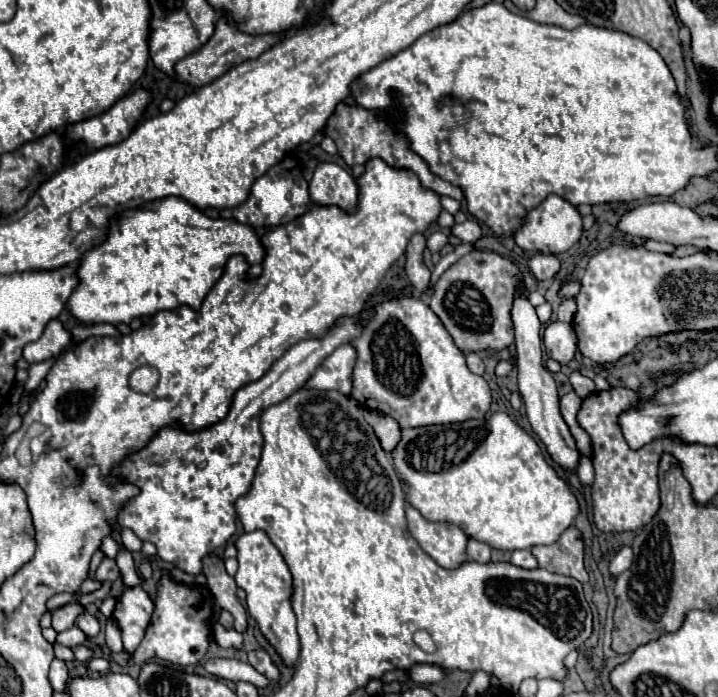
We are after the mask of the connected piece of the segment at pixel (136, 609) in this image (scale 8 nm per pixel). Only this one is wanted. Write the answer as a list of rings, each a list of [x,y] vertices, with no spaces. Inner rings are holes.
[[[142,587],[126,589],[118,597],[112,617],[116,619],[116,623],[120,627],[124,651],[128,655],[132,655],[138,649],[138,645],[142,643],[144,633],[150,625],[152,611],[154,611],[154,603],[150,601],[148,593]]]

